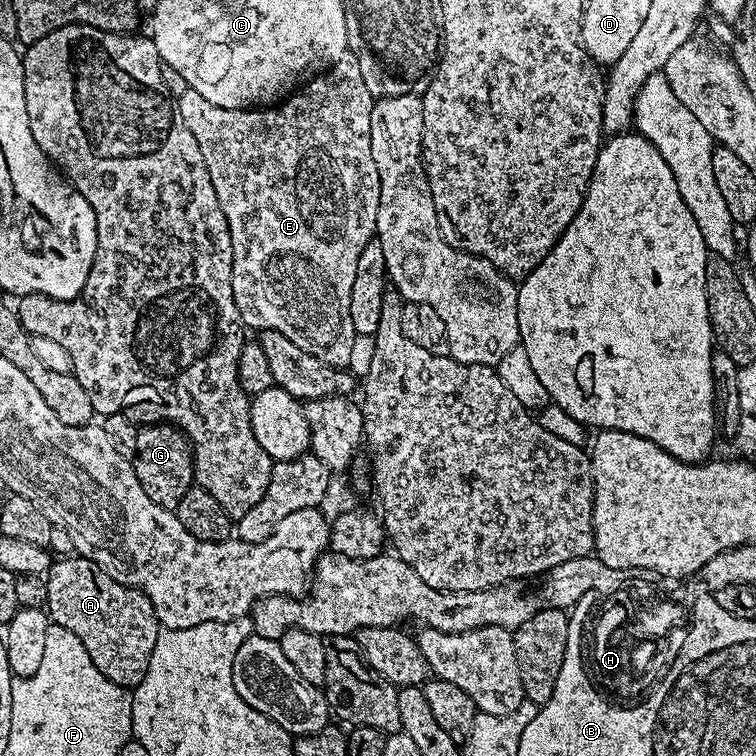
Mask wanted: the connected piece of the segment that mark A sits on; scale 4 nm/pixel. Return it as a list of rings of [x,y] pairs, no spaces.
[[[73,554],[63,558],[53,559],[52,565],[46,573],[48,582],[48,603],[46,611],[51,623],[70,630],[86,646],[86,654],[90,654],[90,662],[110,678],[118,686],[129,690],[135,689],[142,682],[146,670],[150,666],[150,654],[154,654],[154,642],[158,642],[158,634],[162,625],[154,614],[154,606],[150,606],[150,598],[137,588],[128,588],[122,582],[110,578],[106,570],[98,567],[93,560]]]

